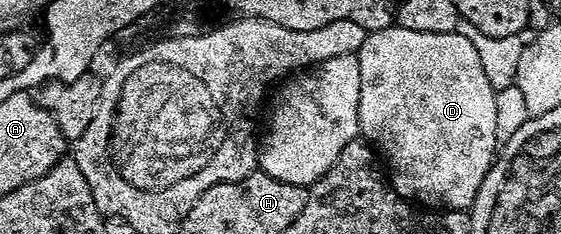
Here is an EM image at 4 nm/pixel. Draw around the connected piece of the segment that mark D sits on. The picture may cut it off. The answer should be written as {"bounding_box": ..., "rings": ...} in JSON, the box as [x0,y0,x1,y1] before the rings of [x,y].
{"bounding_box":[359,25,497,209],"rings":[[[392,25],[372,31],[359,46],[361,71],[359,130],[391,166],[389,182],[402,199],[435,209],[467,209],[497,154],[496,92],[485,81],[474,44],[460,33],[421,33]]]}

